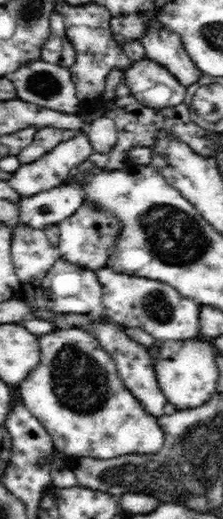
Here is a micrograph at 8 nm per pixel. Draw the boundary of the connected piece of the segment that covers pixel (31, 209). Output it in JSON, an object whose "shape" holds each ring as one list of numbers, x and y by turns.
{"shape":[[64,183,51,190,21,197,17,202,18,223,43,230,51,224,58,225,69,218,83,203,81,186]]}

